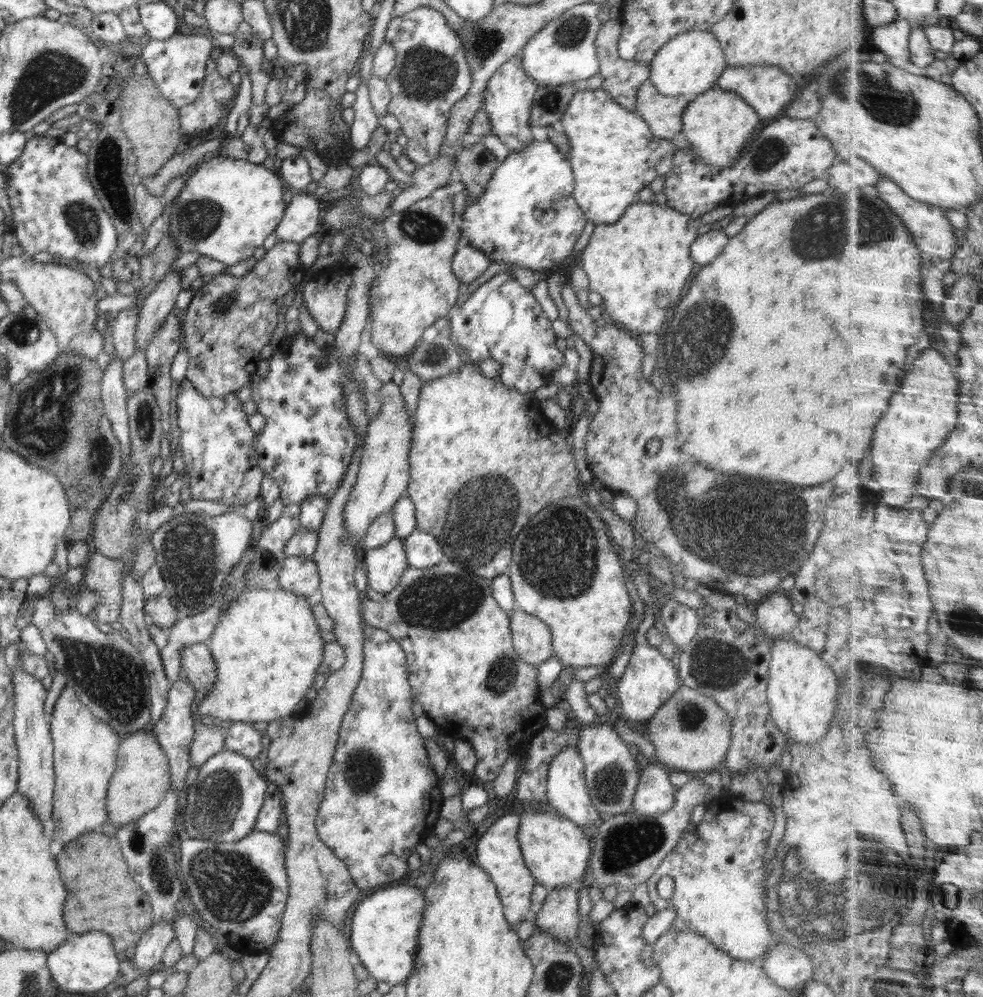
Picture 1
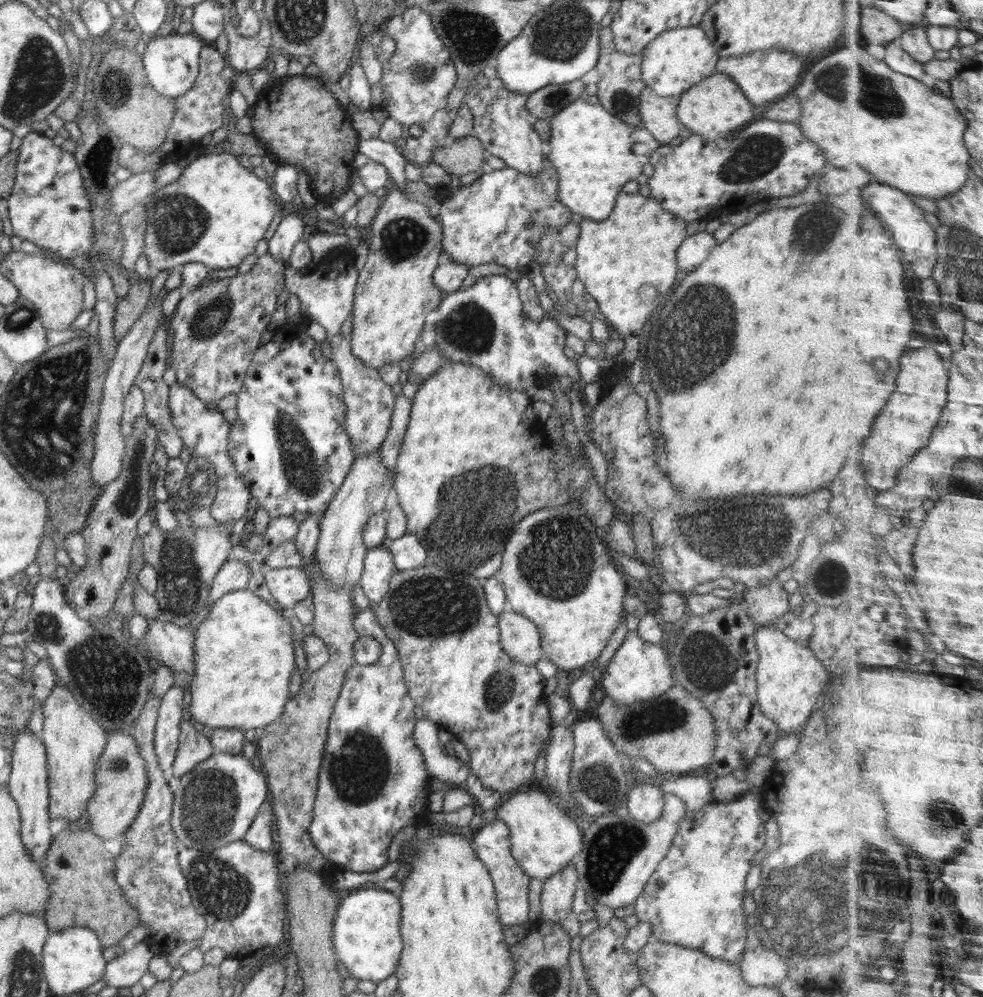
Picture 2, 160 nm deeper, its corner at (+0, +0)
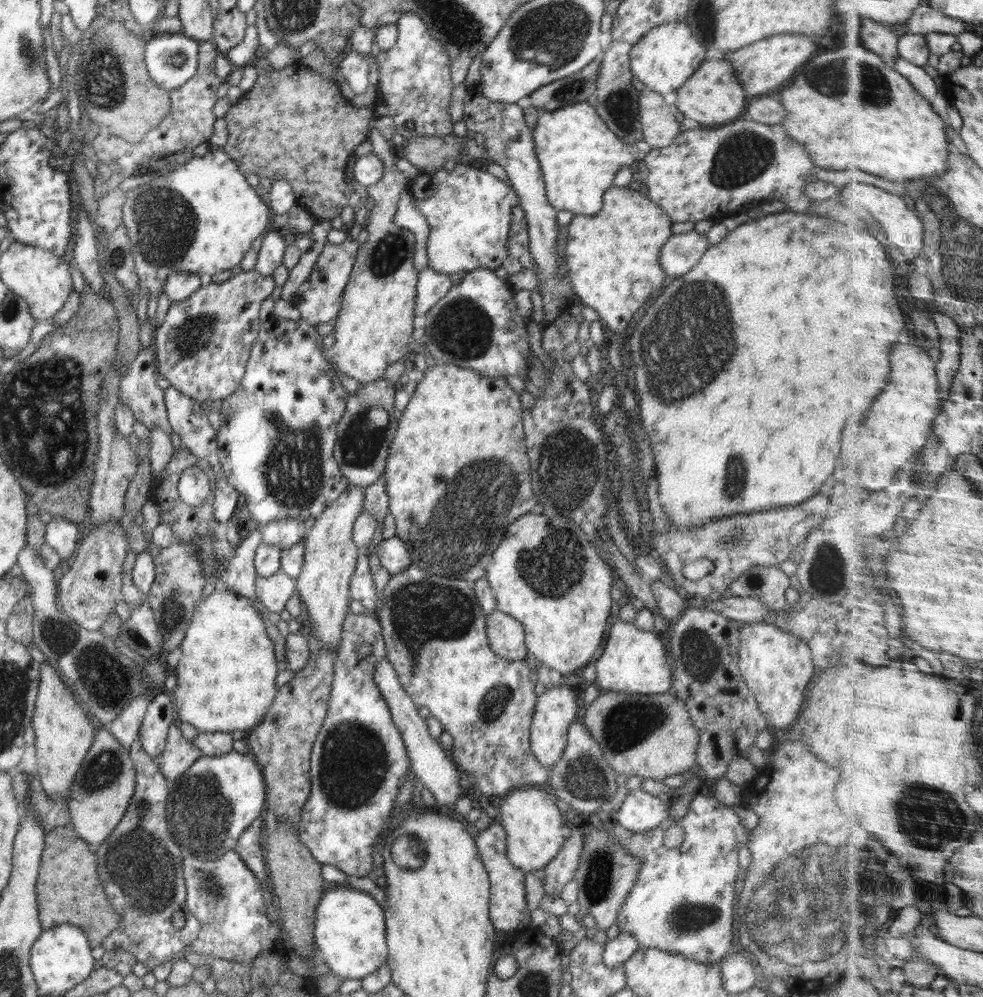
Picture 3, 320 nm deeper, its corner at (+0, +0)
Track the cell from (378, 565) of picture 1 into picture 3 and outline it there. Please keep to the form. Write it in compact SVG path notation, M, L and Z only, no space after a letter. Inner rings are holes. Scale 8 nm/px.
M365 552L359 553L354 578L350 580L350 599L358 600L368 611L375 608L377 601L376 585L370 573L369 558Z

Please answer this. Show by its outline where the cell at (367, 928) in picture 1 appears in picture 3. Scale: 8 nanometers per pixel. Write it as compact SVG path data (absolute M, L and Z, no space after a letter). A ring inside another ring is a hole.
M352 888L328 889L317 904L314 942L330 972L346 978L361 979L376 972L388 958L383 908L372 895Z

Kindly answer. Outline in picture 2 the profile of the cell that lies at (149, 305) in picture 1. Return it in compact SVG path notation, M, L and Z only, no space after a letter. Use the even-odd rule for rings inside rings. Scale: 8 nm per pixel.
M164 289L159 293L154 307L146 309L140 319L136 321L133 328L130 328L118 342L116 356L111 367L107 370L105 381L103 382L102 402L99 406L98 418L95 428L94 456L91 462L91 477L95 484L103 490L107 484L116 480L122 470L122 461L126 452L125 438L120 432L120 421L123 415L123 402L128 391L135 384L136 375L141 369L142 363L148 354L150 341L158 328L167 320L162 313L161 302L170 291Z

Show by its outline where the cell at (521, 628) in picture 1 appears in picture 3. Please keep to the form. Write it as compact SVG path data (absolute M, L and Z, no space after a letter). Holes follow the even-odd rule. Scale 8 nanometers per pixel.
M494 609L485 617L486 636L492 651L510 661L524 661L524 658L528 657L524 625L498 609Z

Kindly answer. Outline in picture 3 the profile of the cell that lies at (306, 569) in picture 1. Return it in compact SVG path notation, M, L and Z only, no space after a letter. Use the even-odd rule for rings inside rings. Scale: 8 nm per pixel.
M282 569L272 576L258 576L256 578L256 597L272 612L280 613L285 609L294 591L296 580L288 576Z

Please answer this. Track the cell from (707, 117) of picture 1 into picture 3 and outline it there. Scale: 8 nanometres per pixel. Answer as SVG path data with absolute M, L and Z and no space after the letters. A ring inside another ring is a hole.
M704 59L702 66L686 80L676 91L677 102L673 109L684 117L696 120L701 126L714 127L740 119L748 104L748 94L738 82L730 64L726 59Z

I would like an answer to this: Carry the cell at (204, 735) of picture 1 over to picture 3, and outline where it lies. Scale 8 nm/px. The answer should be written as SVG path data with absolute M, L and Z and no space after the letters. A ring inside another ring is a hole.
M179 723L169 726L166 746L162 756L158 756L159 771L171 782L186 772L192 763L202 757L202 751L192 740L184 738Z

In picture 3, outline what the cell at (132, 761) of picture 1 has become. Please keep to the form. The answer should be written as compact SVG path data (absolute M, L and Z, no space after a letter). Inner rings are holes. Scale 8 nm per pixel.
M106 729L96 732L94 742L75 776L71 788L72 796L67 802L70 826L82 840L96 847L112 834L132 802L135 780L136 770L129 749L124 748Z

